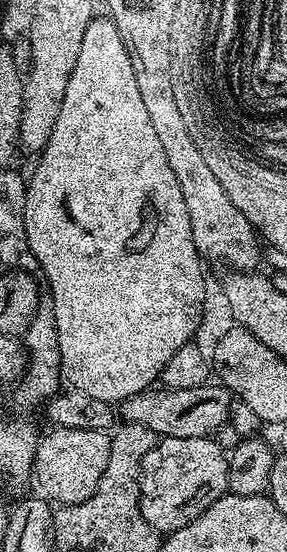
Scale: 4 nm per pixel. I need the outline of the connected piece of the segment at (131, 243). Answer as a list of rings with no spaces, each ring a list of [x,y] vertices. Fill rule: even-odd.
[[[96,16],[88,24],[88,29],[84,31],[84,40],[80,44],[80,56],[76,56],[76,68],[72,68],[72,76],[68,76],[68,88],[64,92],[64,104],[60,104],[60,116],[56,116],[56,128],[52,128],[52,136],[48,136],[48,144],[43,148],[41,154],[37,155],[34,166],[34,175],[29,175],[26,184],[26,203],[24,204],[24,228],[26,229],[26,244],[29,253],[34,254],[38,261],[38,266],[42,269],[41,277],[46,277],[45,285],[52,292],[52,300],[56,308],[56,332],[60,332],[60,360],[62,361],[63,379],[73,389],[79,390],[94,396],[96,400],[106,401],[109,404],[122,402],[128,396],[136,396],[140,392],[151,389],[161,379],[164,368],[180,348],[191,345],[194,333],[198,330],[198,325],[202,322],[202,305],[206,302],[206,278],[202,275],[204,259],[196,248],[196,240],[192,240],[192,224],[188,220],[188,208],[184,208],[184,196],[180,196],[180,184],[176,184],[176,176],[172,176],[172,168],[168,168],[168,160],[164,157],[164,148],[160,148],[160,139],[156,136],[156,128],[148,117],[148,112],[144,109],[144,103],[140,97],[140,88],[136,85],[136,72],[132,72],[132,60],[120,32],[116,28],[114,19],[109,16]]]

